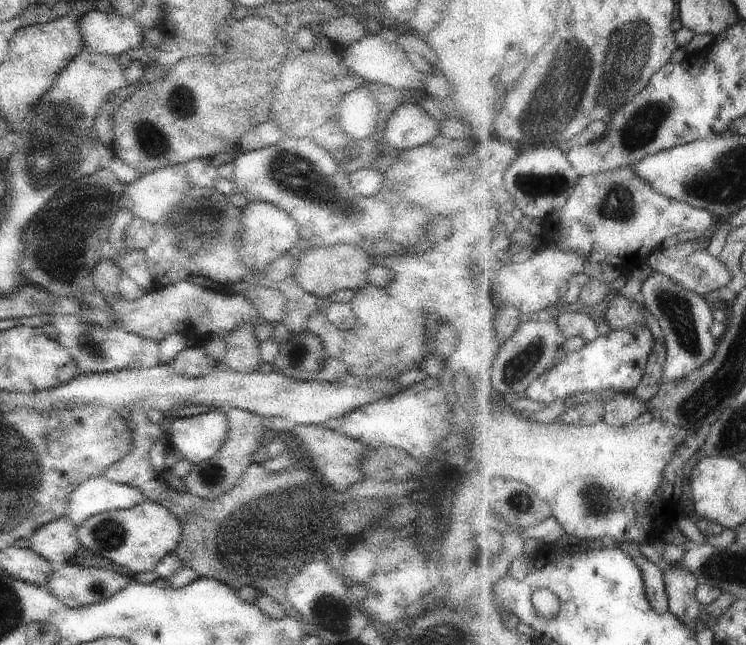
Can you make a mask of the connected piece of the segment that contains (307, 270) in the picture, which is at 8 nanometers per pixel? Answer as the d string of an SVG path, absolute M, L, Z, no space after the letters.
M338 243L329 247L312 245L298 256L295 277L304 290L311 292L323 301L342 288L350 288L357 292L366 284L370 284L369 270L374 265L375 263L363 247L350 243Z

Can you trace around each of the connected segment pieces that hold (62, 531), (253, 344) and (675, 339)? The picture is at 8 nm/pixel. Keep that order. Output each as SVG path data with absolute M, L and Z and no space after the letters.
M67 515L35 530L29 540L30 548L48 562L67 562L82 545L78 540L77 526Z
M246 321L245 325L240 325L226 336L227 349L221 366L242 374L256 371L262 363L262 342L256 337L256 332L259 331L256 326L256 323Z
M658 270L643 282L639 297L657 318L665 334L669 353L664 381L684 381L695 370L704 368L720 348L720 340L712 334L715 314L707 297L680 286Z

